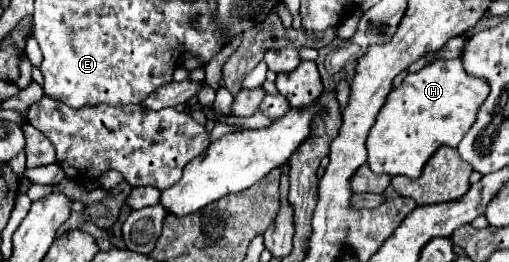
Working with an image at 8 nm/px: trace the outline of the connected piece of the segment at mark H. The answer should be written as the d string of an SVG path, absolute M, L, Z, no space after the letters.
M460 59L434 61L418 73L408 73L398 87L392 87L374 127L370 129L366 141L368 167L374 173L386 173L390 177L420 177L422 167L438 147L458 147L460 139L476 121L478 107L488 93L488 83L468 75Z

